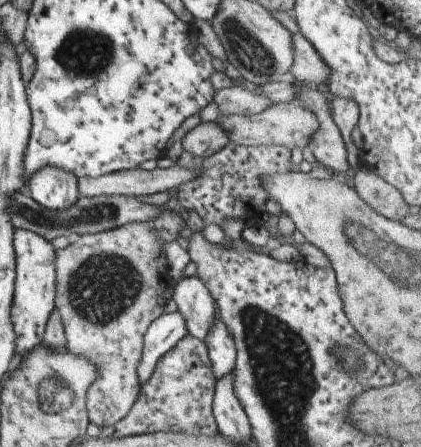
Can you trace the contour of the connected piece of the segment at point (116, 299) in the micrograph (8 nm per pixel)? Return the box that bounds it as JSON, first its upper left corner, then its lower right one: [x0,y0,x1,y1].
[55,208,188,428]

